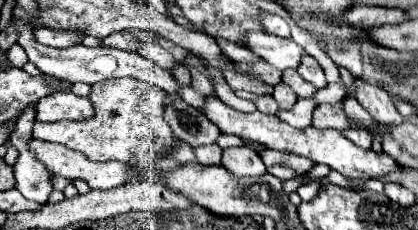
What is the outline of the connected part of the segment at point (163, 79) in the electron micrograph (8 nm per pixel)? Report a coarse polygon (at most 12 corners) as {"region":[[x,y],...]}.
{"region":[[16,21],[18,43],[48,75],[68,83],[134,77],[166,93],[178,81],[138,53],[46,47]]}

